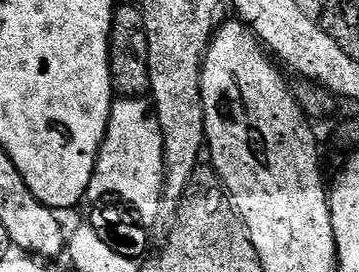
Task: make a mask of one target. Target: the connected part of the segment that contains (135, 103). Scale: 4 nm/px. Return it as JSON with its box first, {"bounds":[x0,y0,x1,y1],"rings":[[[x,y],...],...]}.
{"bounds":[87,97,164,227],"rings":[[[125,97],[113,100],[112,114],[108,120],[108,130],[104,136],[104,142],[100,148],[100,154],[96,156],[96,166],[94,175],[90,179],[87,200],[92,203],[100,203],[103,197],[108,197],[113,193],[116,197],[121,197],[145,226],[152,227],[155,221],[161,220],[160,200],[164,194],[163,181],[163,148],[160,139],[161,127],[156,118],[153,106],[147,100],[139,97]]]}

